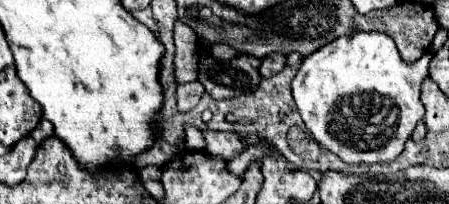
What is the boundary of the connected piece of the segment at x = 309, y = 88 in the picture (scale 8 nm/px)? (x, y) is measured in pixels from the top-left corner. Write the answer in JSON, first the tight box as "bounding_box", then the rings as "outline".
{"bounding_box":[291,32,431,164],"outline":[[[357,32],[353,36],[333,40],[303,58],[291,90],[307,130],[323,148],[337,154],[347,164],[391,162],[403,152],[405,140],[425,114],[419,100],[419,86],[421,80],[429,76],[429,60],[431,54],[425,54],[417,64],[405,64],[389,36],[379,32]]]}

